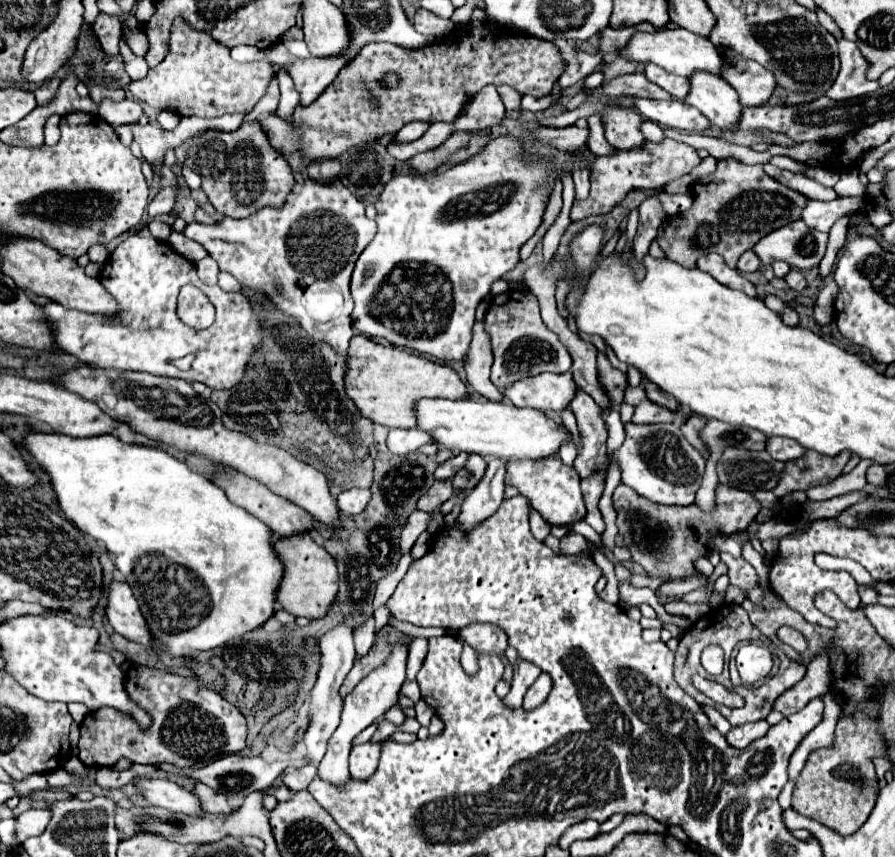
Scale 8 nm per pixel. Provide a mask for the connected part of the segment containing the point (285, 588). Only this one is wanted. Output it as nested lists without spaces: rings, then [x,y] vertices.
[[[299,533],[299,537],[275,537],[275,551],[283,561],[283,581],[275,589],[275,603],[295,617],[317,619],[327,613],[327,607],[337,595],[337,565],[335,559],[319,547],[309,533]]]

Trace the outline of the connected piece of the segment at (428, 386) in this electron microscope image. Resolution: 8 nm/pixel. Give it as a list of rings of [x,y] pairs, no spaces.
[[[355,335],[347,349],[347,369],[345,369],[345,393],[355,403],[361,417],[385,427],[415,427],[413,403],[423,397],[443,397],[443,399],[463,399],[467,397],[467,387],[459,375],[443,365],[423,359],[419,355],[409,355],[399,347],[383,347],[365,335]]]

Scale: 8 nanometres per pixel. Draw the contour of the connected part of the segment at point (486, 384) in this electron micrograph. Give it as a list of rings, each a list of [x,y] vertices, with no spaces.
[[[475,323],[473,327],[473,341],[469,347],[469,353],[465,355],[465,371],[467,371],[467,383],[473,391],[483,395],[489,401],[503,401],[503,393],[489,381],[489,369],[493,363],[489,337],[483,331],[483,323]]]

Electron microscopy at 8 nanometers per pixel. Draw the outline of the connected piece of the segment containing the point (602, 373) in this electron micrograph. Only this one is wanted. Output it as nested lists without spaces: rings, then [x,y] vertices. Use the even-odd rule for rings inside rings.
[[[603,353],[597,355],[597,365],[599,365],[599,381],[603,381],[607,397],[611,397],[611,407],[617,407],[623,401],[623,393],[627,389],[627,375],[615,369]]]

